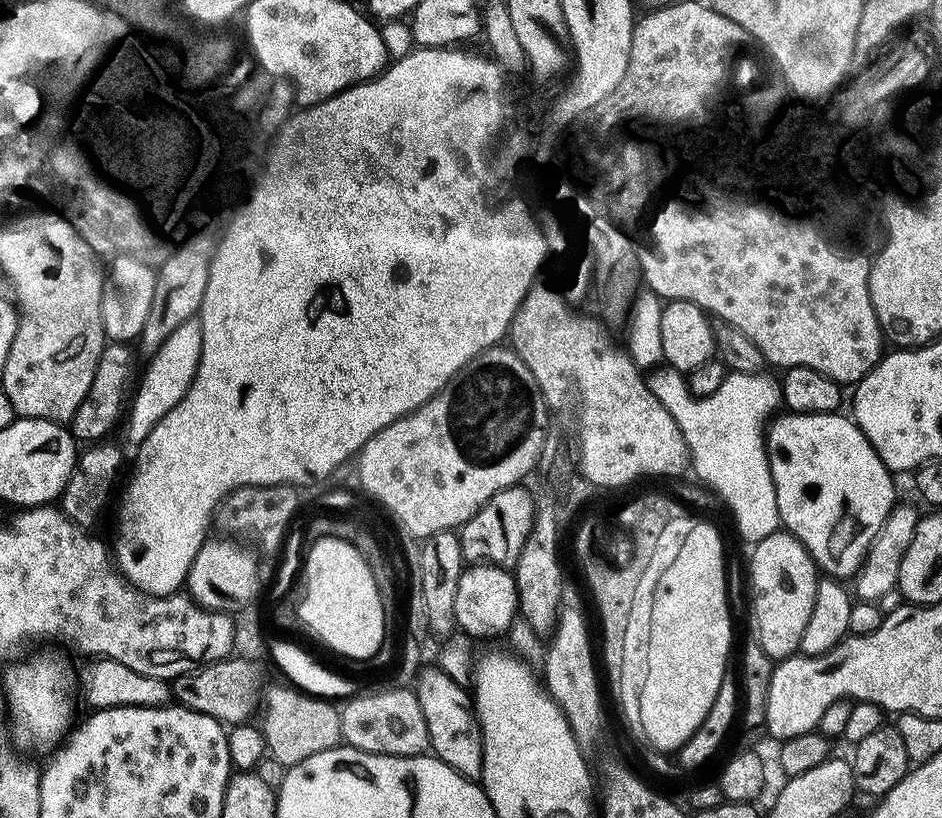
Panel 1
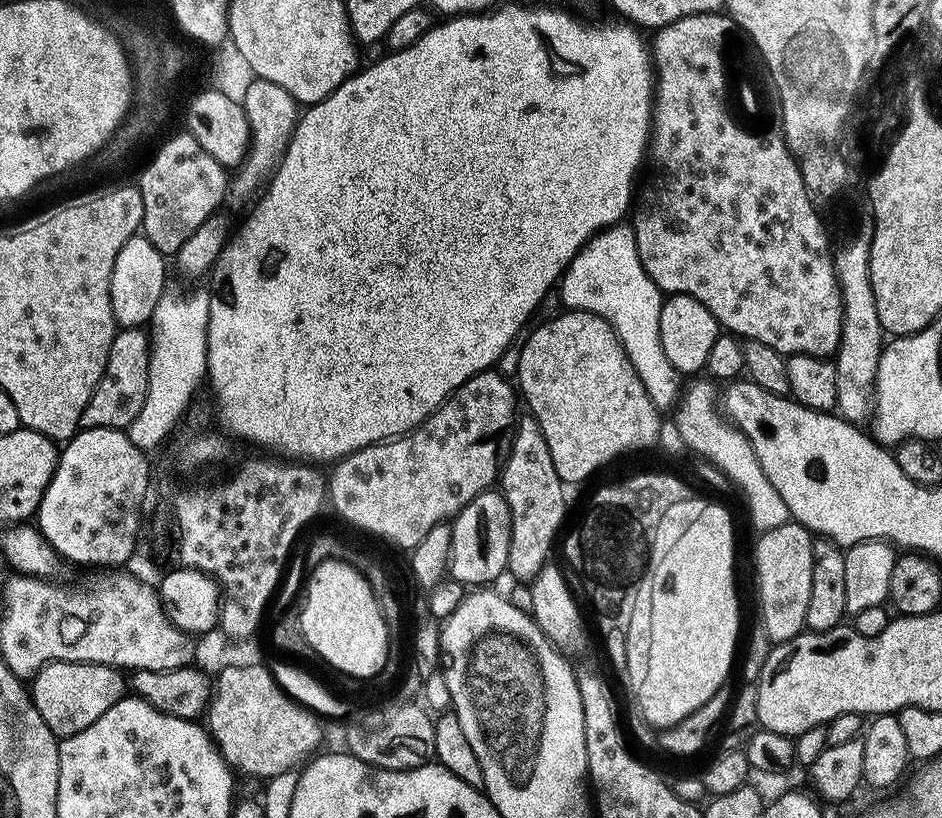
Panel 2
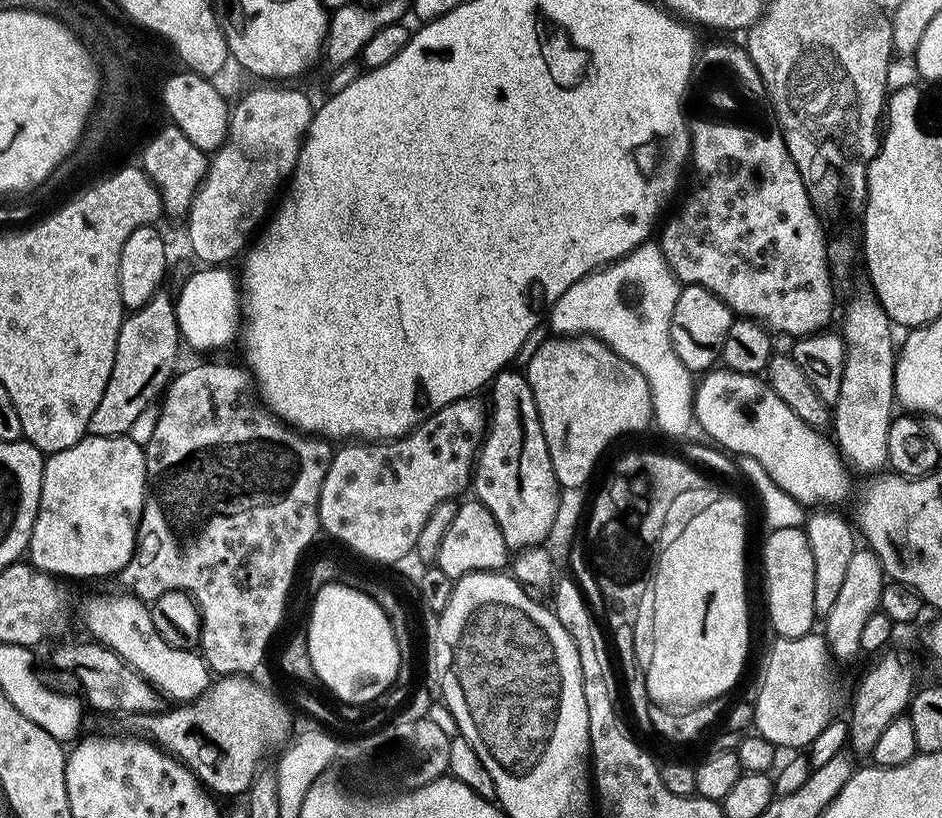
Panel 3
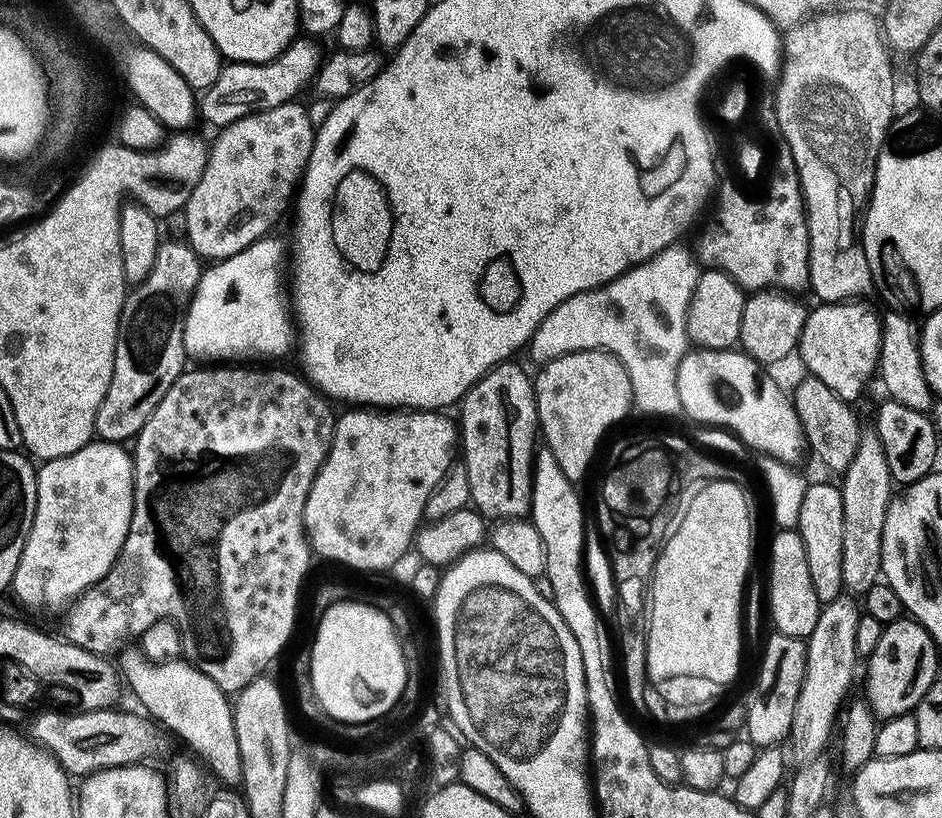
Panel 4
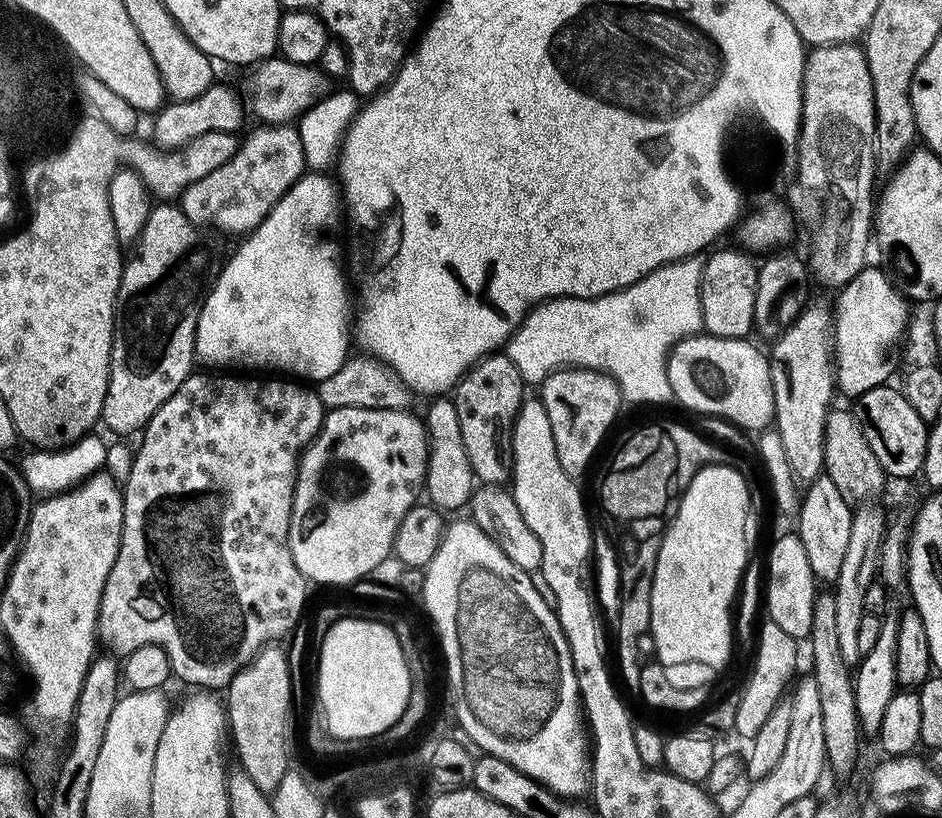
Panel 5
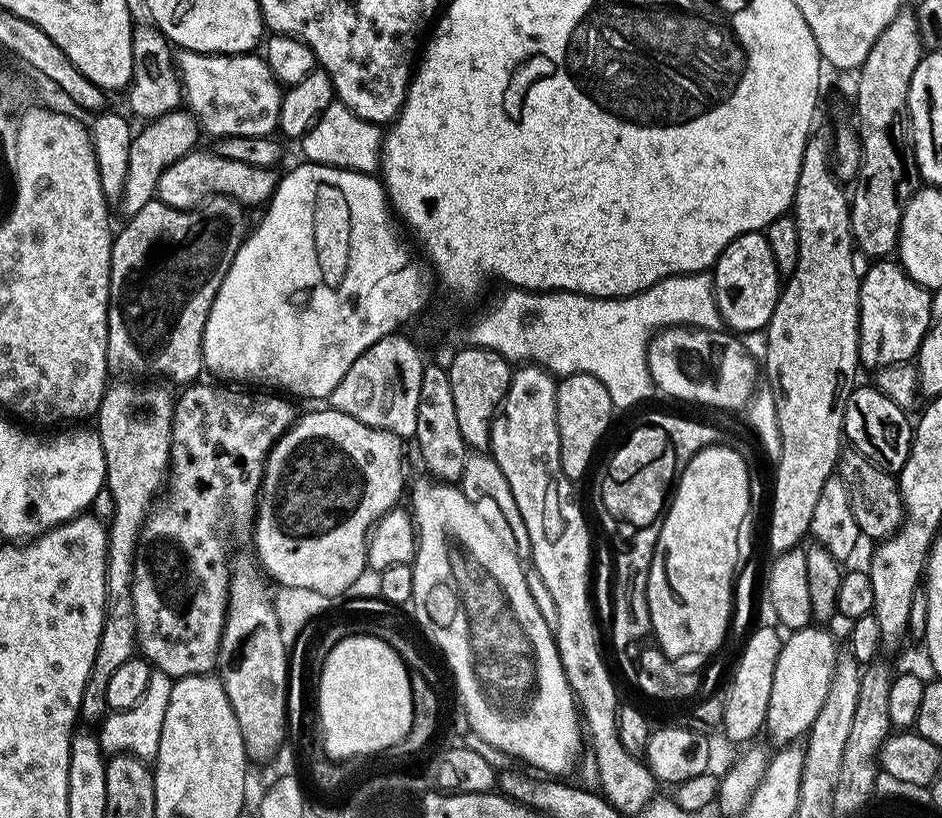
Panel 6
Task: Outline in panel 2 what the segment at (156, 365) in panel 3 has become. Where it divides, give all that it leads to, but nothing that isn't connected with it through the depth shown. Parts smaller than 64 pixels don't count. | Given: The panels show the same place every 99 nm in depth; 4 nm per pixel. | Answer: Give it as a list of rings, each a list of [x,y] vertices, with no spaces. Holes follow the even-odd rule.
[[[143,327],[120,328],[114,342],[110,342],[110,354],[106,358],[106,370],[90,398],[86,410],[82,410],[81,428],[118,428],[126,430],[142,402],[146,402],[146,386],[150,370],[150,336]]]

